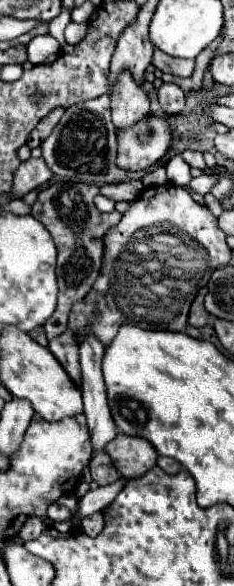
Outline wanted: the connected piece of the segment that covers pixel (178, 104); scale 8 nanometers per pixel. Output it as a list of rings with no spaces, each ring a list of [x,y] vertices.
[[[163,84],[159,90],[159,104],[161,108],[165,110],[165,114],[173,116],[173,114],[179,114],[183,112],[183,106],[185,106],[185,94],[183,90],[177,86],[177,84]]]

